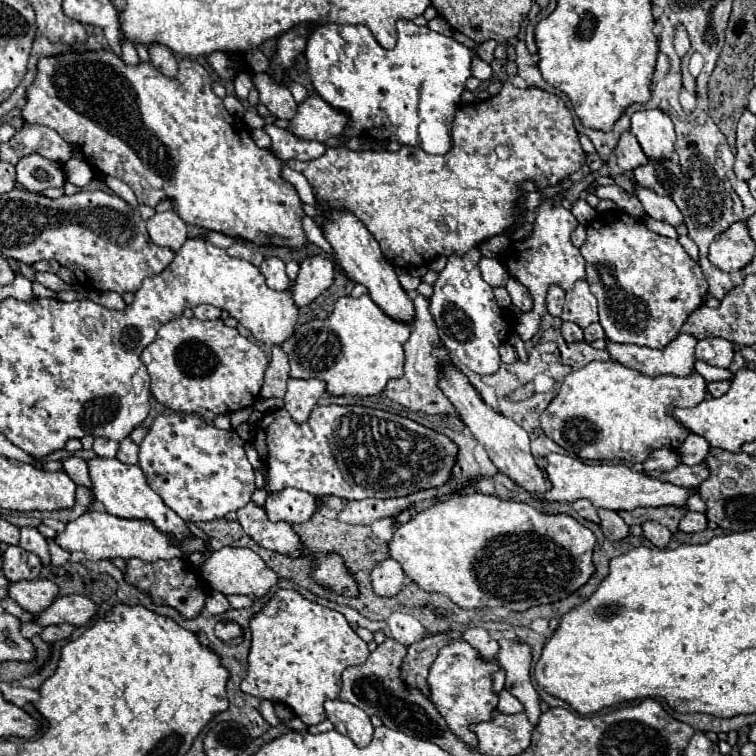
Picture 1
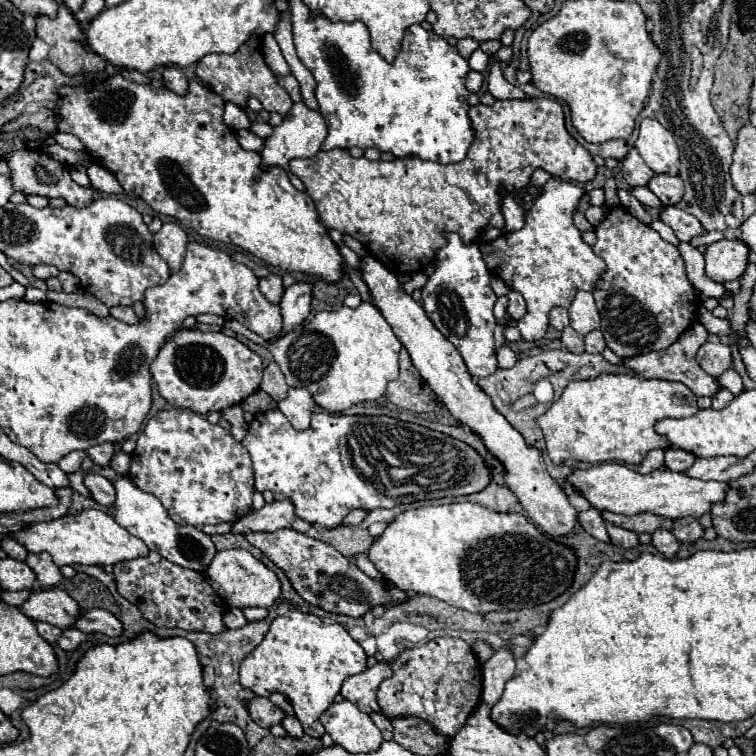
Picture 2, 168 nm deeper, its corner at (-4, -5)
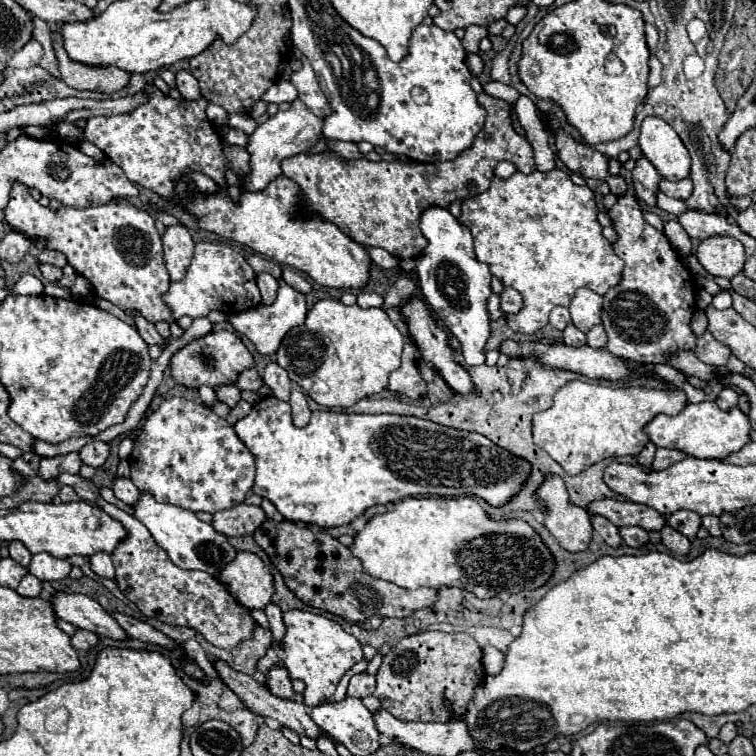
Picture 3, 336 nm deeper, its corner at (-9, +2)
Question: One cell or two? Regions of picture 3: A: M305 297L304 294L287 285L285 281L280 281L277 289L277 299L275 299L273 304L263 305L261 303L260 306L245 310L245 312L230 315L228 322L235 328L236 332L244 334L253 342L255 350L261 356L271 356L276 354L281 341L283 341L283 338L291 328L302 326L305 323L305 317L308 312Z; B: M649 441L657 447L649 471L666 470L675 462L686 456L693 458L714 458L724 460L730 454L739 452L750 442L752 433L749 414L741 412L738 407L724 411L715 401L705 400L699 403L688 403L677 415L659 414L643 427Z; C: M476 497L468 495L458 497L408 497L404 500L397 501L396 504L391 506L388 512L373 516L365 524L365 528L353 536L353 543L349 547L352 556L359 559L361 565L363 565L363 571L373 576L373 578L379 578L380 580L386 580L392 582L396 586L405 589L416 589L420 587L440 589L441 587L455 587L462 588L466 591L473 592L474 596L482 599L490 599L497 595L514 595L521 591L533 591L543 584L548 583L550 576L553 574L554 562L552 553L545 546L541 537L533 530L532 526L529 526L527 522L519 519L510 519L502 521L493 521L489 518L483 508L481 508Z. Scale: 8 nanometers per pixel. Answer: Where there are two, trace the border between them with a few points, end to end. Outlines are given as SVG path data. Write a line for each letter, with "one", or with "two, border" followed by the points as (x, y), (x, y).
A: one
B: two, border (658, 449), (660, 447), (678, 449), (686, 455)
C: one

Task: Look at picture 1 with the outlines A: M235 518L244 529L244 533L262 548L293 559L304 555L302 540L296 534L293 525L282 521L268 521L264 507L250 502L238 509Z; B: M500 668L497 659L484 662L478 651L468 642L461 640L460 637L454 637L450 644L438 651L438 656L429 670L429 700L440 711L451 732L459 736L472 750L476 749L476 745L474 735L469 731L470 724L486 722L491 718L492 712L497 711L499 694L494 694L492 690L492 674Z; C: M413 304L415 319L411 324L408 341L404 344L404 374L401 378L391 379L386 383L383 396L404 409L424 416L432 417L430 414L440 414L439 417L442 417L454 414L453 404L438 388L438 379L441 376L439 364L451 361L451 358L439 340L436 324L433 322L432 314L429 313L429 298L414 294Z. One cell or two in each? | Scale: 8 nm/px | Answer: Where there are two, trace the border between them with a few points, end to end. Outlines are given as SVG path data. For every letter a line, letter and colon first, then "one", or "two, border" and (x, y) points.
A: one
B: one
C: one

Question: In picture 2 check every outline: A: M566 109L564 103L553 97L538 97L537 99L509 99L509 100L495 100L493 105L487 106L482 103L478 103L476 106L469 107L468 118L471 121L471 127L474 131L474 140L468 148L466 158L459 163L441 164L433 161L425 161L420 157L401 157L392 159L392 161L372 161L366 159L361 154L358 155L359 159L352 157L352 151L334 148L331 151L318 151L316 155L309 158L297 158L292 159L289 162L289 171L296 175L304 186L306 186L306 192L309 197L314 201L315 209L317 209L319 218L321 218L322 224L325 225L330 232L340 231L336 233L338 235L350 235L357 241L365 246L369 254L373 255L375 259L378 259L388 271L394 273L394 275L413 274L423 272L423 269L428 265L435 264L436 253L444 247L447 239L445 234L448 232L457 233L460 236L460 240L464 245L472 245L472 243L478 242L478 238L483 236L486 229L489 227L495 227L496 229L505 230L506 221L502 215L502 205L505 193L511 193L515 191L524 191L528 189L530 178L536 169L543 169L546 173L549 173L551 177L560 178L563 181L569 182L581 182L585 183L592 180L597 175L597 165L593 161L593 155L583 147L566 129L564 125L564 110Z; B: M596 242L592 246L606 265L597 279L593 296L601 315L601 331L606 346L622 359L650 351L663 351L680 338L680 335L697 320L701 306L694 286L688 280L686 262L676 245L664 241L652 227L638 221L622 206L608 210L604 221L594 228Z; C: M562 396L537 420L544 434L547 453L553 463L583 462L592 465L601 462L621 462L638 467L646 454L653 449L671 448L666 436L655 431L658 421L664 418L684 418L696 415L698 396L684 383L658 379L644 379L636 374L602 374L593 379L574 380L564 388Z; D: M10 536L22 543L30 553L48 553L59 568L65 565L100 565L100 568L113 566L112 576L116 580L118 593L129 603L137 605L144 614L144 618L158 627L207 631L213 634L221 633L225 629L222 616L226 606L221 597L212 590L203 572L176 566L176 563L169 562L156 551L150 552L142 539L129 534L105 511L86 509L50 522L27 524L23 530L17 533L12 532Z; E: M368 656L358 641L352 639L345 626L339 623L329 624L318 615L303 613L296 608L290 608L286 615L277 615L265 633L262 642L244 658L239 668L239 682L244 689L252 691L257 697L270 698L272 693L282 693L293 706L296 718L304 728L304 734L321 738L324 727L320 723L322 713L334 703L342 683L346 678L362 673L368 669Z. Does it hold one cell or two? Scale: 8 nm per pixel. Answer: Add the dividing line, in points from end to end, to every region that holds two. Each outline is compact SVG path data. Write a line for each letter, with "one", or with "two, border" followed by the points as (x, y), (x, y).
A: one
B: one
C: one
D: two, border (151, 552), (147, 555), (117, 562), (113, 566)
E: one

